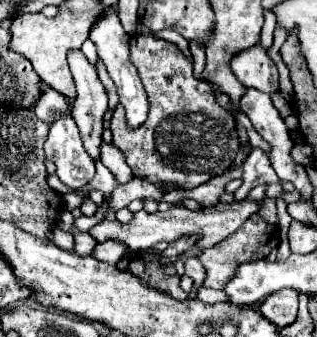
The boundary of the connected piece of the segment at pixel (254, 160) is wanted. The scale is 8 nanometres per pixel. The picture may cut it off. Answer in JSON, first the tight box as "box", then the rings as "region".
{"box":[235,148,287,202],"region":[[[253,148],[251,154],[247,156],[245,164],[243,164],[243,186],[235,192],[235,200],[241,202],[247,198],[249,190],[253,190],[259,184],[281,184],[283,188],[287,188],[287,182],[277,180],[277,174],[271,166],[269,154],[263,152],[261,148]]]}

